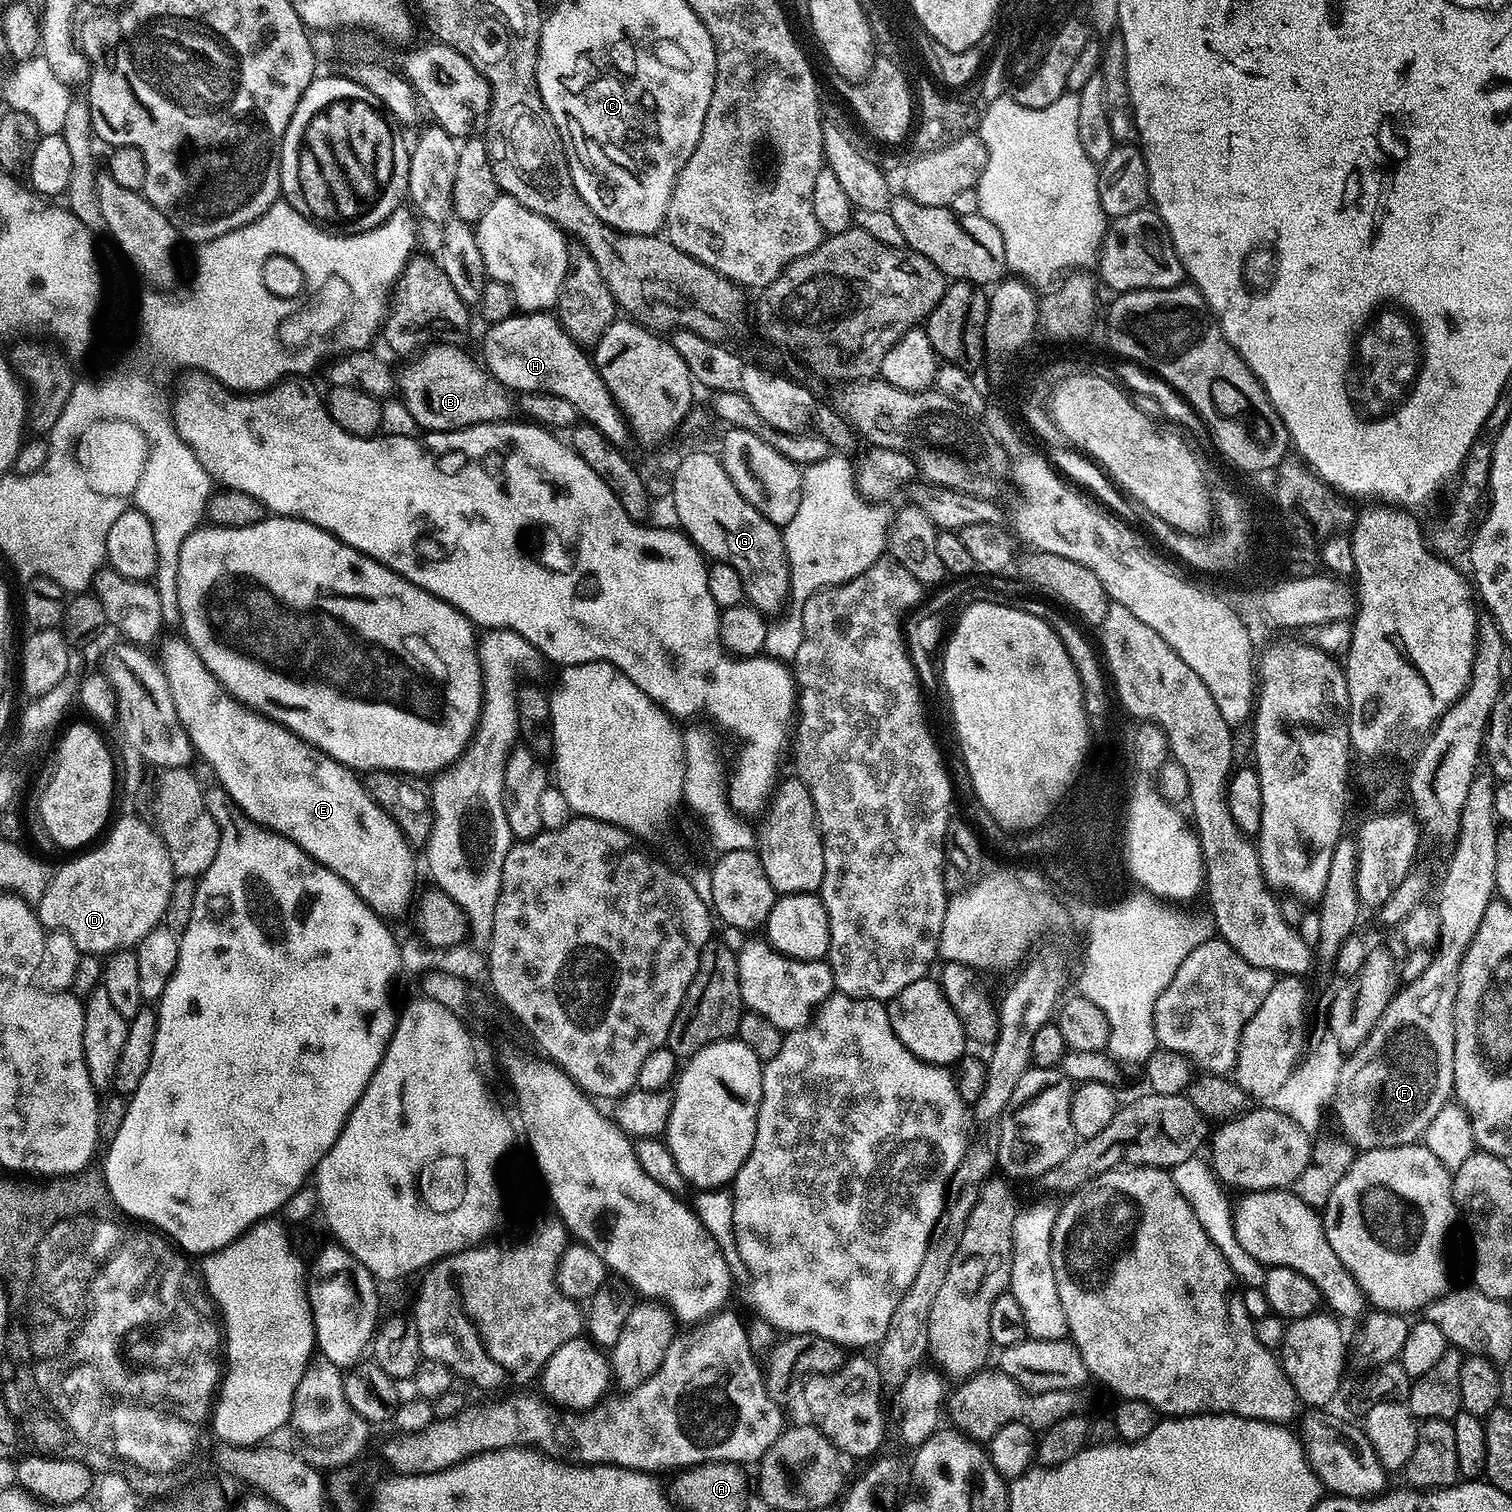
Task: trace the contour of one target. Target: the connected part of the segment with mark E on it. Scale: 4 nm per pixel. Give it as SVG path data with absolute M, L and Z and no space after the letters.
M183 638L177 640L168 640L160 648L160 656L158 655L158 663L160 669L164 671L164 677L168 683L168 689L172 695L174 708L177 711L178 718L185 728L186 734L189 736L189 742L195 748L195 755L212 767L212 772L217 776L219 787L225 788L228 797L235 802L246 815L254 822L258 822L263 828L268 828L272 832L276 832L279 836L290 838L290 842L297 844L303 852L310 854L310 858L314 858L322 866L326 866L330 870L334 870L334 874L338 874L351 888L353 888L358 896L369 904L370 907L378 913L379 916L391 918L391 916L400 916L408 907L413 907L414 896L412 900L412 891L416 888L416 856L413 845L402 834L400 827L392 821L390 814L386 814L386 810L382 810L378 806L378 802L374 799L368 789L364 787L361 777L357 775L351 768L347 768L344 764L339 764L334 758L327 756L322 750L318 750L312 744L308 744L301 738L295 736L293 732L284 727L282 724L276 724L270 718L266 718L262 713L254 711L253 708L247 708L242 702L238 702L223 688L218 682L218 678L214 678L214 674L210 670L206 670L206 662L202 662L202 658L198 658L198 654L194 650L194 646L190 646L188 641Z

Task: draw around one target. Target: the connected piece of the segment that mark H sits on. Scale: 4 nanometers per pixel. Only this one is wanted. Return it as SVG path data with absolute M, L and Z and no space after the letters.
M547 311L511 314L505 320L498 321L497 324L487 325L486 331L488 333L484 336L482 363L501 386L516 394L545 392L554 394L558 398L566 398L566 402L574 402L577 417L592 424L612 444L624 446L624 443L630 440L630 429L619 406L606 390L606 382L602 382L593 357L568 337L555 315Z

